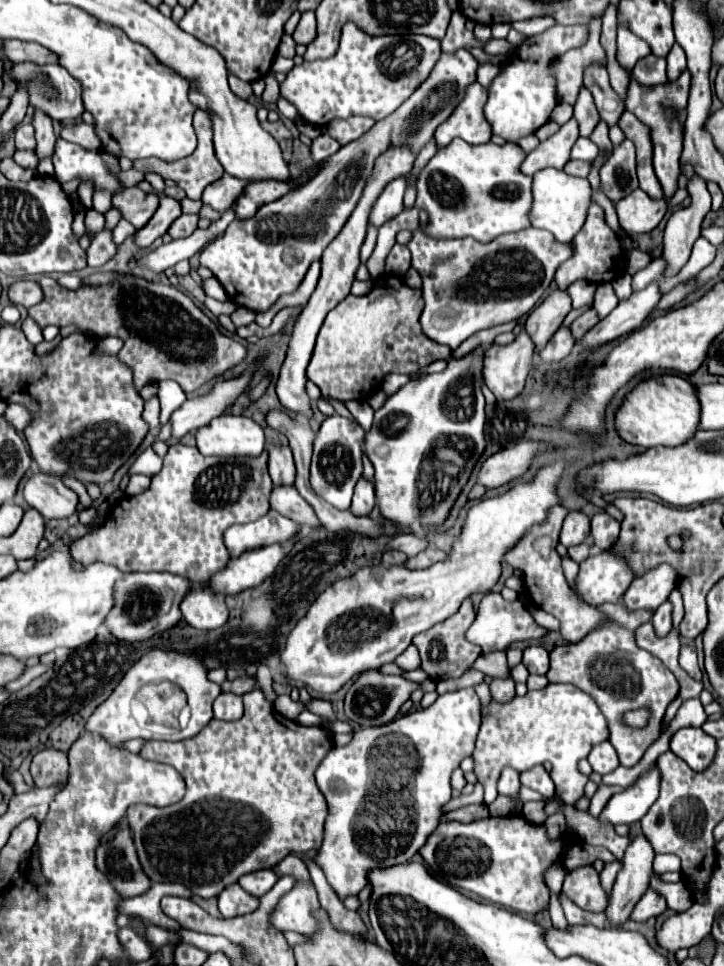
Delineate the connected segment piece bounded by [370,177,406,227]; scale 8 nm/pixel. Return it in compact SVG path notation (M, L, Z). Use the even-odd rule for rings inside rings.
M398 177L398 179L390 181L384 187L384 191L376 199L376 203L372 207L372 213L370 213L370 221L376 227L380 227L382 223L390 221L398 213L402 213L402 197L404 197L404 191L406 191L406 177Z

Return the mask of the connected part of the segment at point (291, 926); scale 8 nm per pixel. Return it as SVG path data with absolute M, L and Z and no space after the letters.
M298 881L270 913L270 927L280 933L296 931L300 935L314 935L320 929L314 913L318 911L318 893L312 881Z

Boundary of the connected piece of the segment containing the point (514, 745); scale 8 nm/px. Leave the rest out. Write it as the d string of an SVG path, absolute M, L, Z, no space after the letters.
M546 685L542 691L528 691L524 697L514 697L504 705L492 701L488 709L482 709L476 749L472 753L476 763L474 773L484 785L484 805L490 805L498 797L496 781L506 765L516 771L526 771L544 761L550 761L554 767L556 789L566 791L562 801L574 805L582 797L588 781L588 777L578 771L578 761L586 759L590 749L606 741L608 735L608 721L596 701L574 685Z

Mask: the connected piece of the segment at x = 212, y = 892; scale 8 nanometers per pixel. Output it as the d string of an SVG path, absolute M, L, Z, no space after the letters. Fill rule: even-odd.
M260 689L244 697L246 711L242 719L226 723L212 719L198 737L168 743L148 741L140 751L150 761L172 765L186 781L186 795L180 803L168 807L132 805L128 809L128 825L132 829L136 853L150 883L182 883L192 895L210 899L236 883L242 875L262 867L274 867L290 853L306 853L320 849L324 839L324 819L328 805L320 793L314 771L322 757L332 749L332 739L322 727L304 727L280 715L268 703Z

